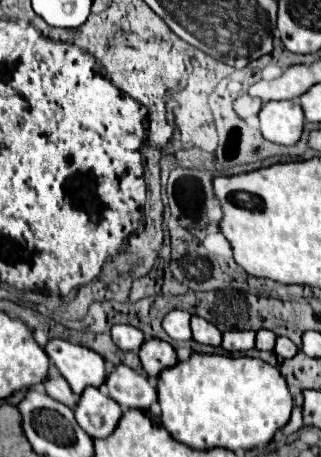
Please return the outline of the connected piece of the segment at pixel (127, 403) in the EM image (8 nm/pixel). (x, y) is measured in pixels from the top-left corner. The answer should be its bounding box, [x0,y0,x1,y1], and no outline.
[105,364,157,410]

